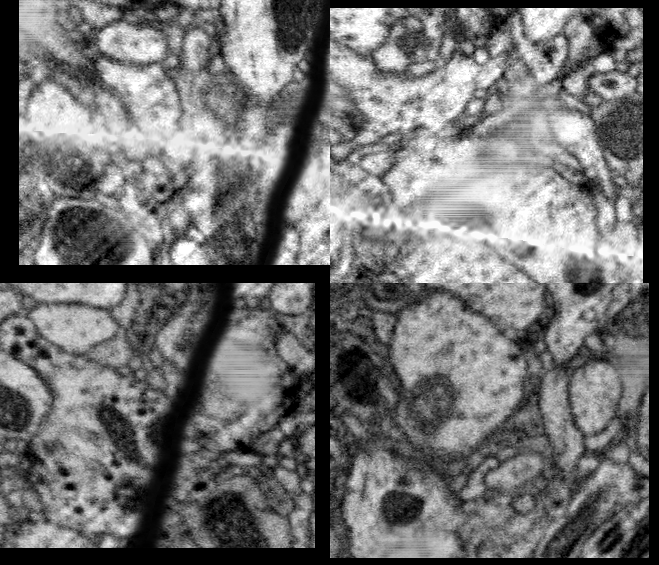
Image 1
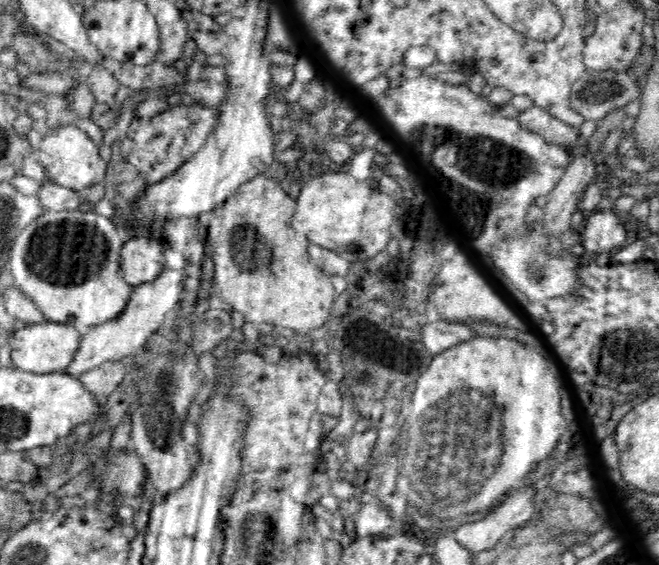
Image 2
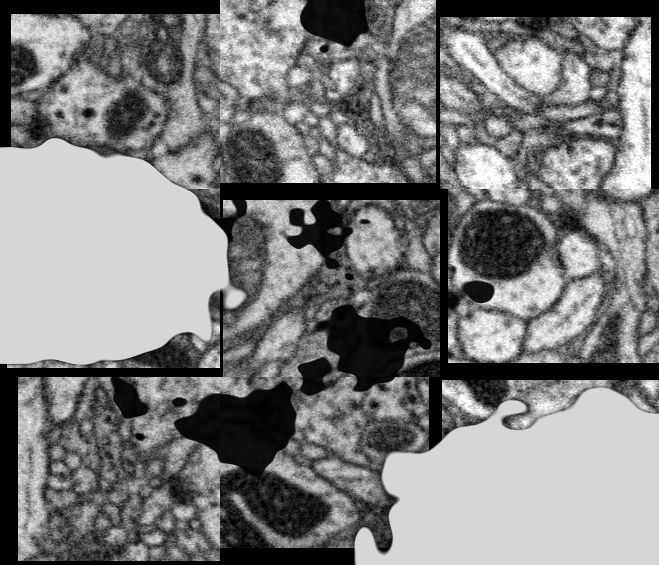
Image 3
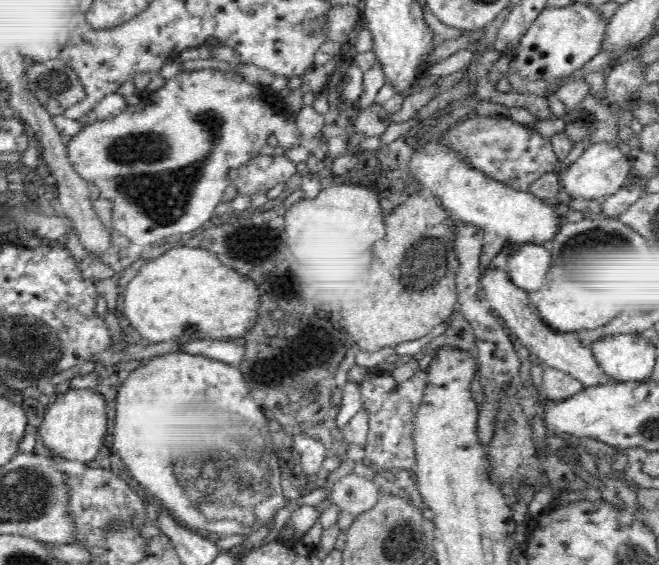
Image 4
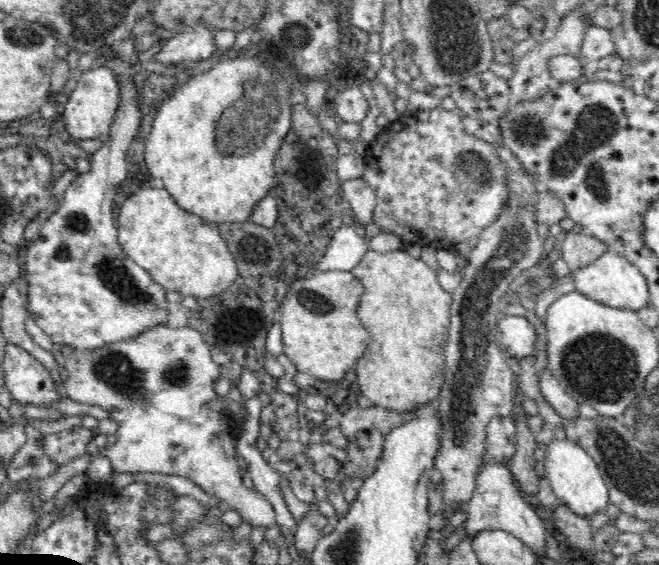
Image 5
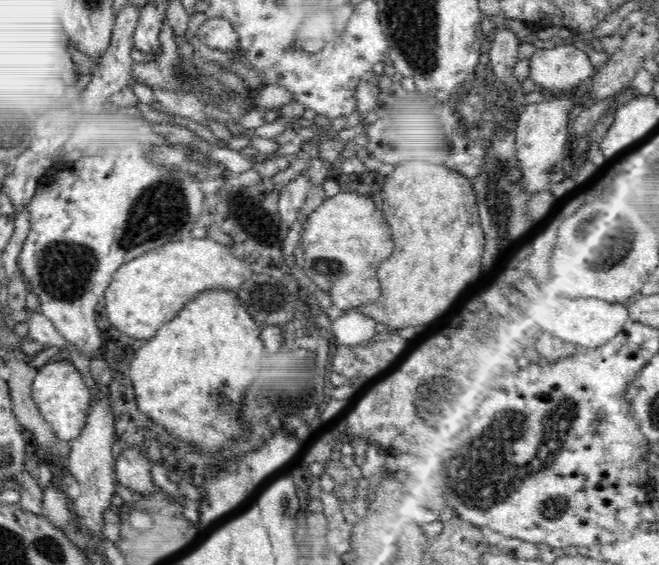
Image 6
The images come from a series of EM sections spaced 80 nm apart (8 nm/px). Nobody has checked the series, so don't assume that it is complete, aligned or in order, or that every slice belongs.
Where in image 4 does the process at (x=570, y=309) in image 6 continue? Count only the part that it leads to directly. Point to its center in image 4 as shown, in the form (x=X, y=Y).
(x=628, y=358)

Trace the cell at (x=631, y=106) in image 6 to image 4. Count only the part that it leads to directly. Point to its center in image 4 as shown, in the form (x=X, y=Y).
(x=601, y=171)

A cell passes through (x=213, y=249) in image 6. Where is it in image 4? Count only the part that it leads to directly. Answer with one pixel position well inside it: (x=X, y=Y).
(x=184, y=295)

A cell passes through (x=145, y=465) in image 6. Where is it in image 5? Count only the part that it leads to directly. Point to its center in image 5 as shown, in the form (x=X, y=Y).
(x=196, y=42)

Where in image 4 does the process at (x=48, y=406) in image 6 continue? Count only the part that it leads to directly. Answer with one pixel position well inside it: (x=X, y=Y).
(x=74, y=427)

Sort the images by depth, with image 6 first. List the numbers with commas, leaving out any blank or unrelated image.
6, 1, 5, 3, 2, 4

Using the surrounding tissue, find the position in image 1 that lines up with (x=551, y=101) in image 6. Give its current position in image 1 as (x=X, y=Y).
(x=145, y=81)

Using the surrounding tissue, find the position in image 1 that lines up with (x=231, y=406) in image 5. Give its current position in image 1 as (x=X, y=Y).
(x=352, y=143)

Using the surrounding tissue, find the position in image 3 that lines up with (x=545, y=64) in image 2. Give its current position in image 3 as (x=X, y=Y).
(x=328, y=412)

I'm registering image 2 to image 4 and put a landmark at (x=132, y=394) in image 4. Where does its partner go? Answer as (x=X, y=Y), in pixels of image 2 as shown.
(x=542, y=384)

